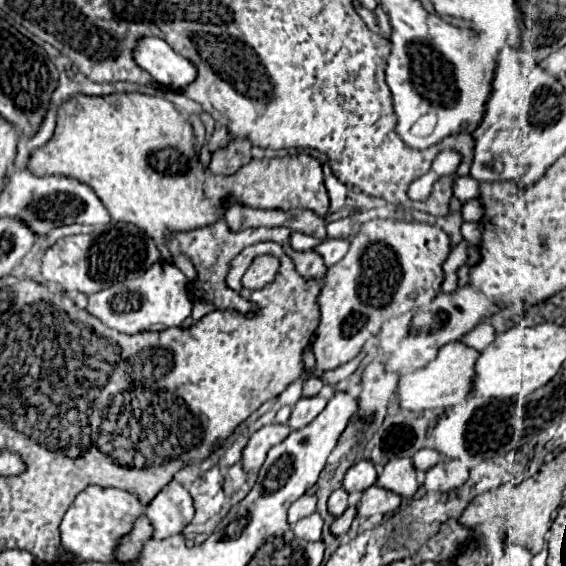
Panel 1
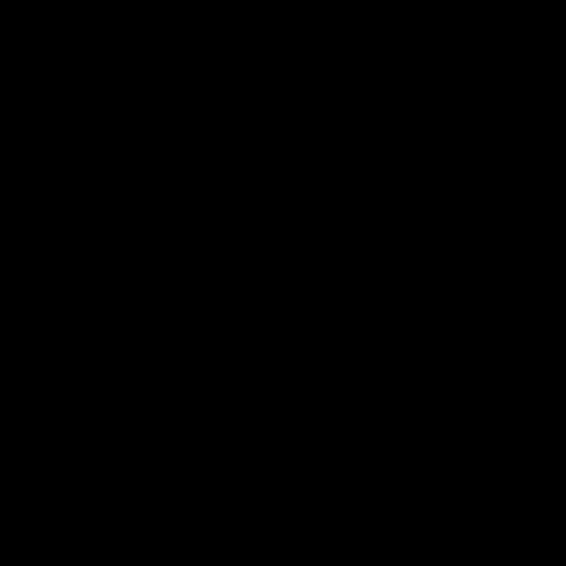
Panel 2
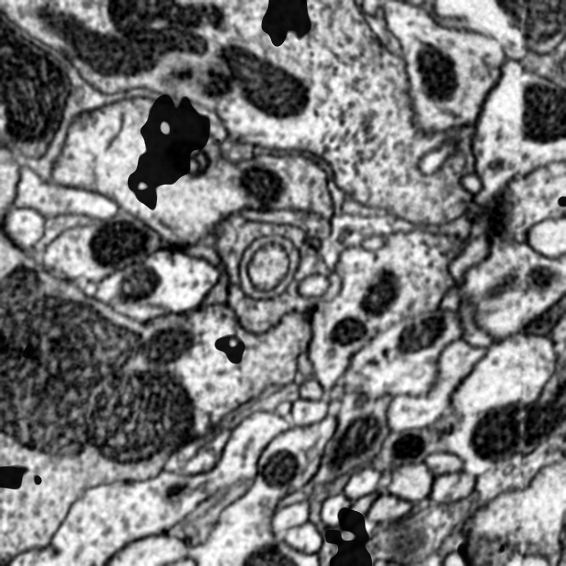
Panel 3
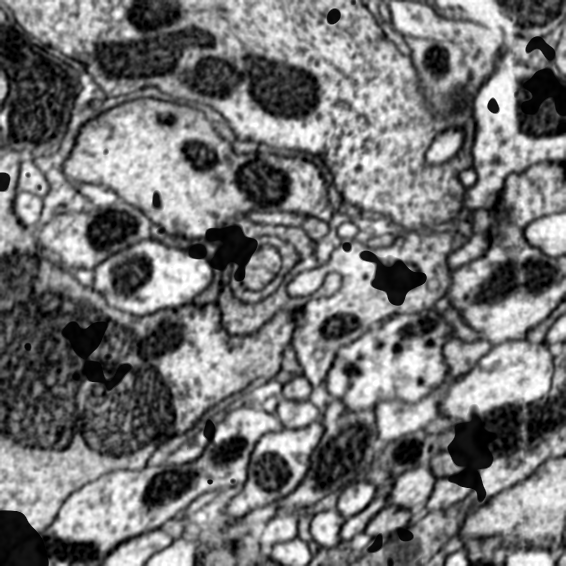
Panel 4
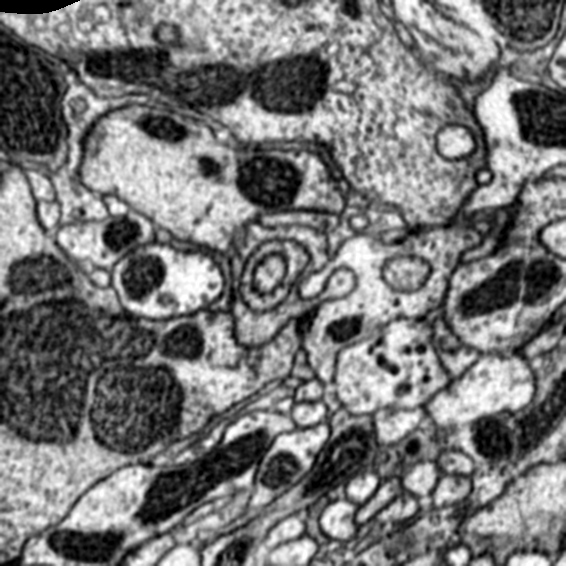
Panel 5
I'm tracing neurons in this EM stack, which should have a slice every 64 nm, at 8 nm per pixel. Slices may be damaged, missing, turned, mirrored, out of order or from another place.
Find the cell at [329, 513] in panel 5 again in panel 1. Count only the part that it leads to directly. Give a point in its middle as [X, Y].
[338, 503]

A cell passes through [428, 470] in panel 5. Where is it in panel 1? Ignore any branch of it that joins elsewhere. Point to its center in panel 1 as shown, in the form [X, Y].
[398, 476]

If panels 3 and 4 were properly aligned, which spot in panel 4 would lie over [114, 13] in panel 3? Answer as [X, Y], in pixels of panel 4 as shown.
[123, 17]

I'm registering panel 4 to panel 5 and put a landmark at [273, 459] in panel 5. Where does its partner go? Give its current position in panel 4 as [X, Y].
[263, 460]

